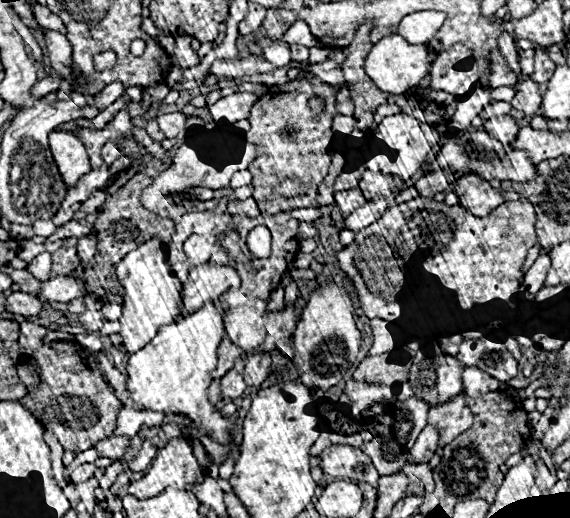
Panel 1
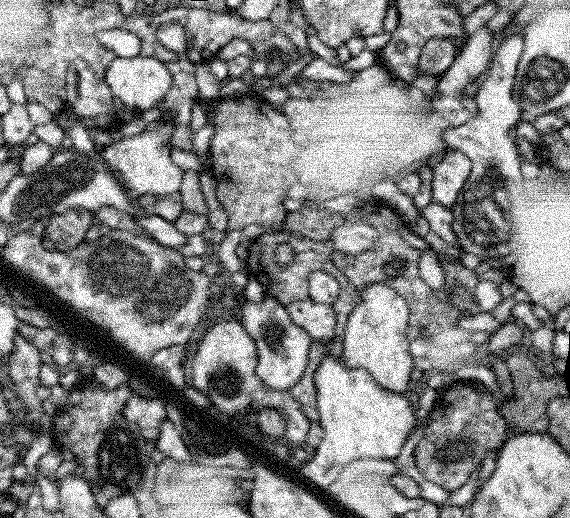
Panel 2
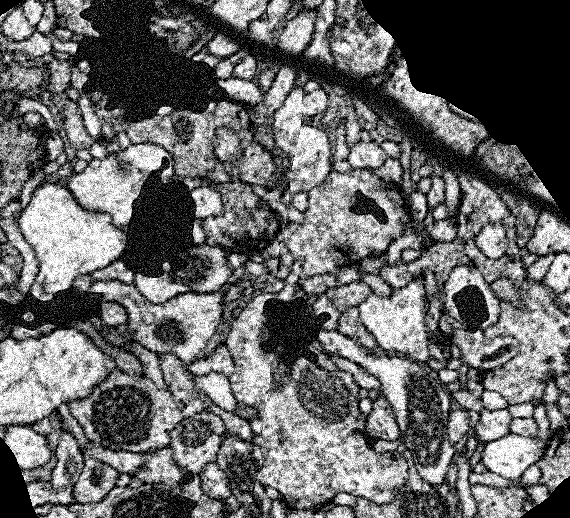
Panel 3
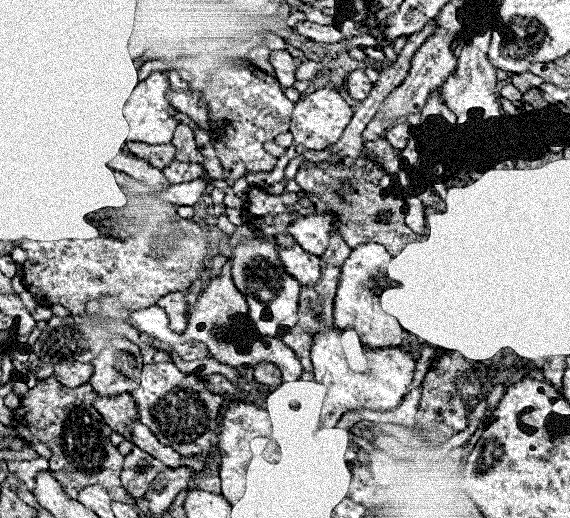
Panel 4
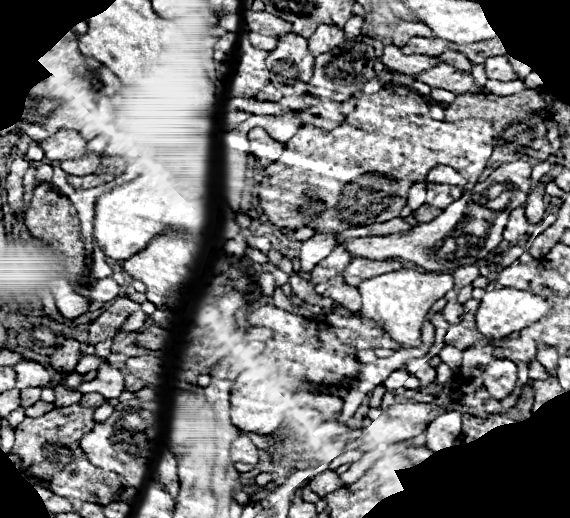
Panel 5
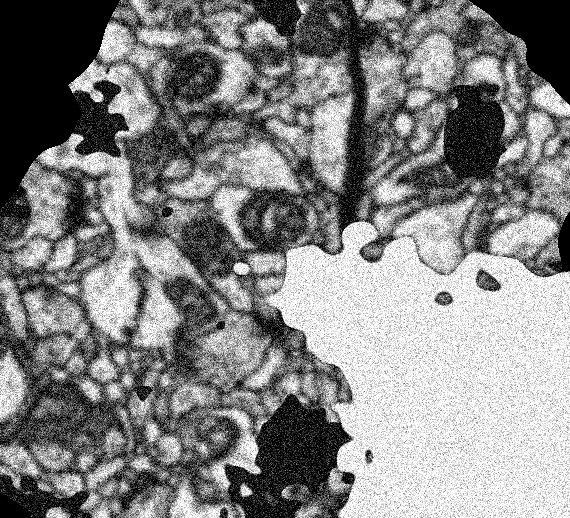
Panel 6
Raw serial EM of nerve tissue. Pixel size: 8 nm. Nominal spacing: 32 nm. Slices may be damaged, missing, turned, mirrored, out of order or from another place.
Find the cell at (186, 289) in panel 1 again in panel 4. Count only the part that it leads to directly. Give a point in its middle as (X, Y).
(306, 268)

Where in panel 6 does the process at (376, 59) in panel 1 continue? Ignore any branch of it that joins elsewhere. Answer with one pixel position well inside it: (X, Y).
(512, 244)

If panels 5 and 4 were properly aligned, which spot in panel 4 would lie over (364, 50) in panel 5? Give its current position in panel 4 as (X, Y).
(46, 343)

